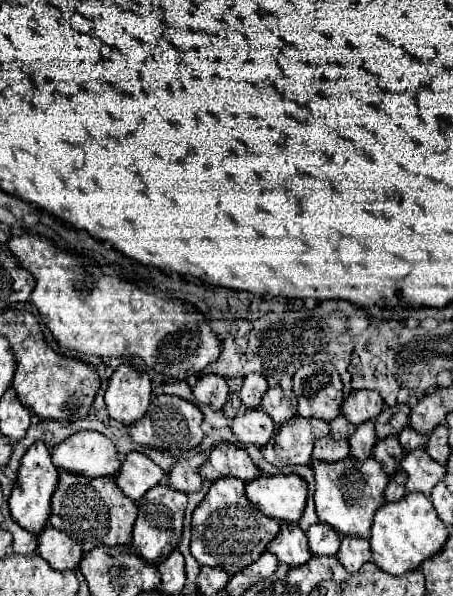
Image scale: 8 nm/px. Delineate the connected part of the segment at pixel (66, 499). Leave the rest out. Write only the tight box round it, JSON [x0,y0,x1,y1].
[49,470,137,552]

